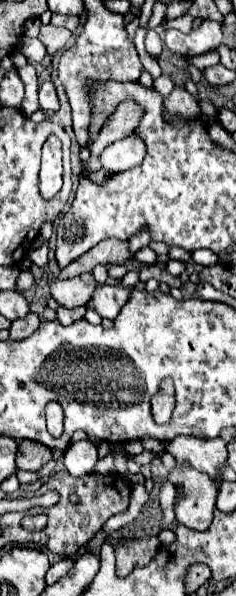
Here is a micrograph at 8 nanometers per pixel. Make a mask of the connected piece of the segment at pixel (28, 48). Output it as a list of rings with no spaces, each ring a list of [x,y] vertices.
[[[27,36],[19,42],[17,50],[23,52],[27,56],[27,60],[31,60],[31,62],[41,62],[45,58],[45,54],[47,54],[45,46],[41,44],[39,38],[27,38]]]

